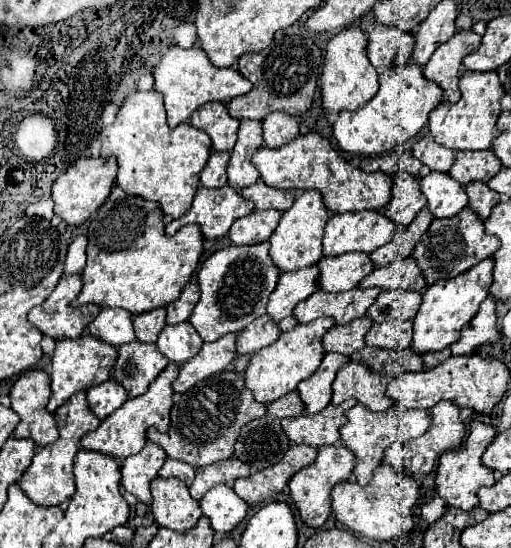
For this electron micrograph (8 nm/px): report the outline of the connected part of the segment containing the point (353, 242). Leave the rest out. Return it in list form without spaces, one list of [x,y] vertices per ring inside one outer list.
[[[374,210],[334,214],[322,236],[324,256],[340,256],[346,252],[374,252],[388,244],[396,234],[396,224]]]

